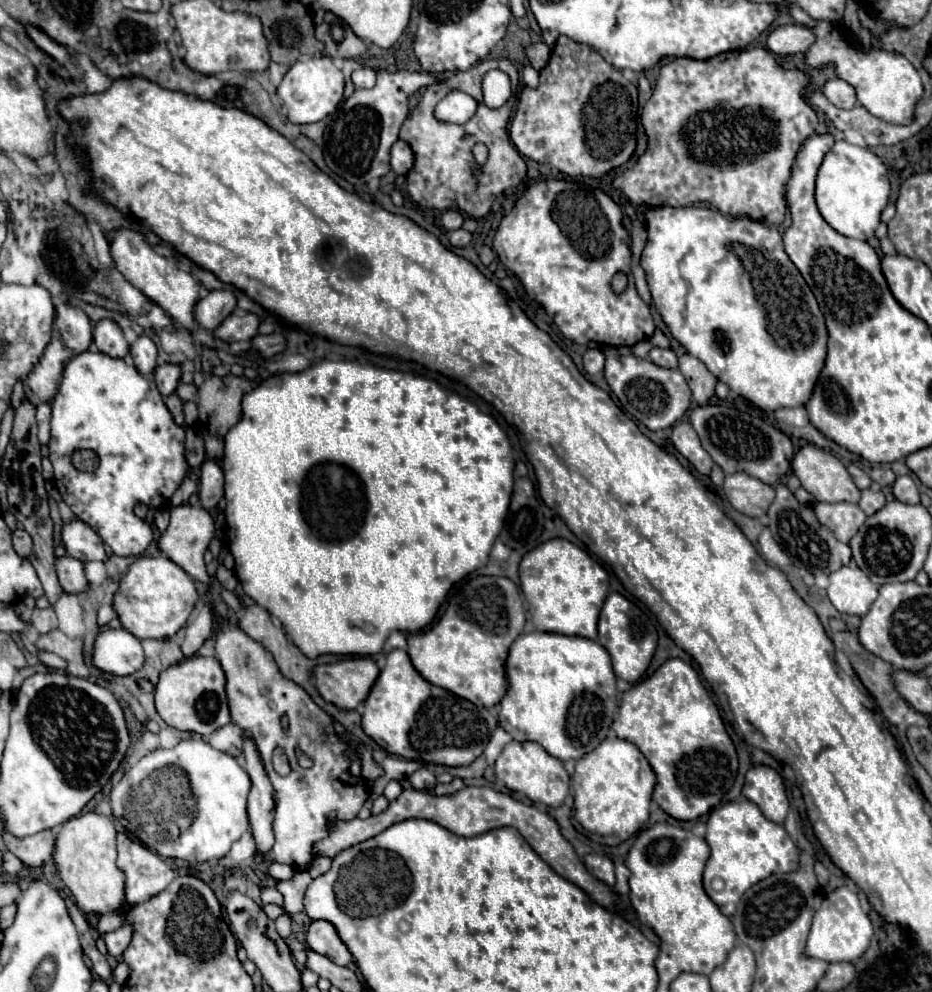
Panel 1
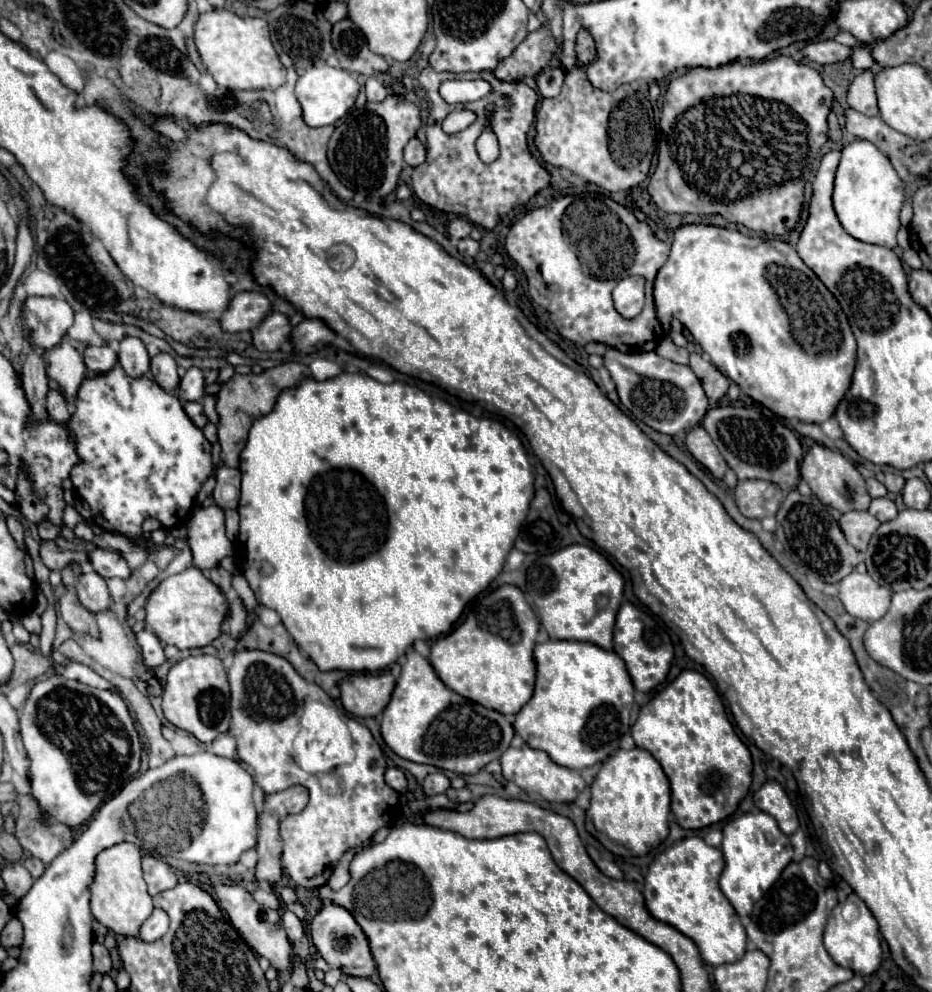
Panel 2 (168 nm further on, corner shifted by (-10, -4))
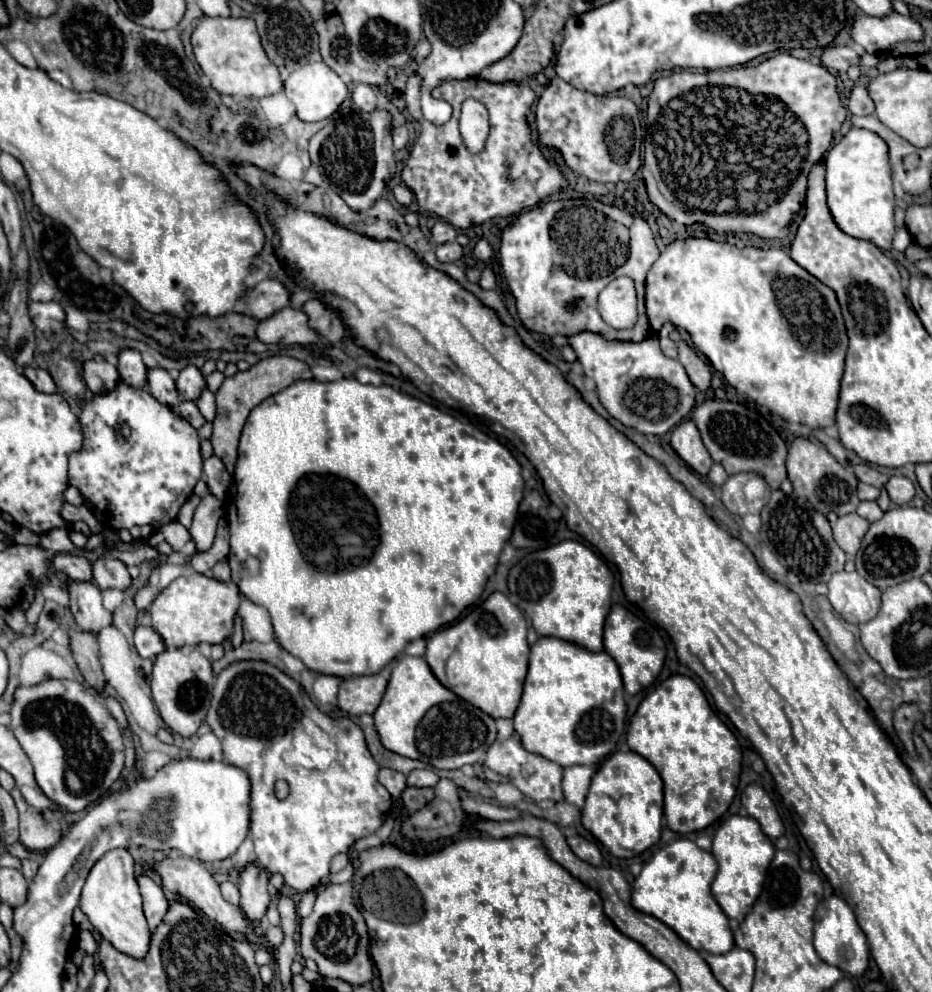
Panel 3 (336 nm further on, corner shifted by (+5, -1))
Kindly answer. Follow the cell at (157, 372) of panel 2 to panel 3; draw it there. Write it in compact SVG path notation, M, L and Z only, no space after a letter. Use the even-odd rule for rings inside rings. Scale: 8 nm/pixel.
M162 368L148 370L148 390L160 404L164 404L168 408L176 408L176 404L182 402L180 394L176 390L174 378Z

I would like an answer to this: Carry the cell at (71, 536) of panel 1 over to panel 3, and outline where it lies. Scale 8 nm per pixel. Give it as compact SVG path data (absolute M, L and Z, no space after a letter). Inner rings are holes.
M112 556L98 558L92 564L92 572L94 572L94 582L100 590L106 590L106 588L126 590L132 584L132 576L130 576L126 564L122 564L120 560L116 560Z

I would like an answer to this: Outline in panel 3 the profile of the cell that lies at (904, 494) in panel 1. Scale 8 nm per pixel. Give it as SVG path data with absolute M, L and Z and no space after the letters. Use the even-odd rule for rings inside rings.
M890 476L886 482L886 492L896 506L906 506L914 498L914 484L906 476Z

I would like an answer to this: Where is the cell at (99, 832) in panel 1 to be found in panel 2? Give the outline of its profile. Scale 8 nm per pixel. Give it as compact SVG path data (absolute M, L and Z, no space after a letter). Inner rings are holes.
M117 843L95 857L95 877L91 881L91 913L107 929L119 935L137 935L141 923L151 915L153 903L141 871L141 849L135 843Z

